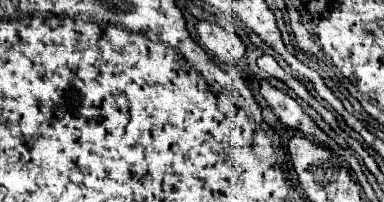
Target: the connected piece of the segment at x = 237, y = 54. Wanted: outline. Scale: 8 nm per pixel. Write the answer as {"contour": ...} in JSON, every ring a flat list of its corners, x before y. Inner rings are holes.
{"contour":[[196,22,196,32,198,44,222,64,236,64,246,52,238,34,230,34,212,22]]}

